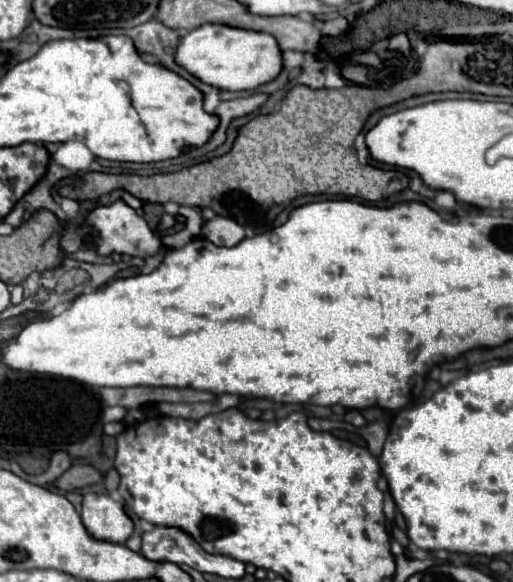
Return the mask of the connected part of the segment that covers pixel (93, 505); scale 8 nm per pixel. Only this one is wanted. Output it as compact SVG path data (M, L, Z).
M85 494L81 520L91 538L111 544L125 544L133 532L133 522L123 512L123 504L109 494Z

